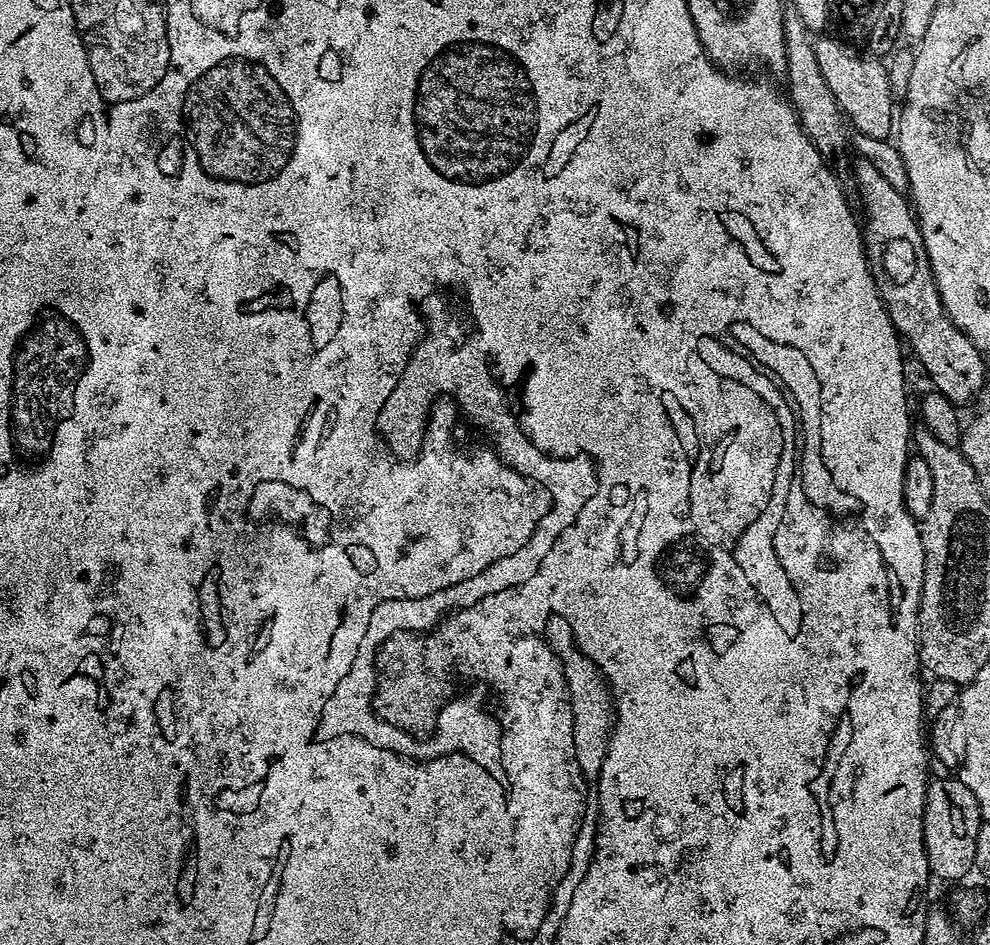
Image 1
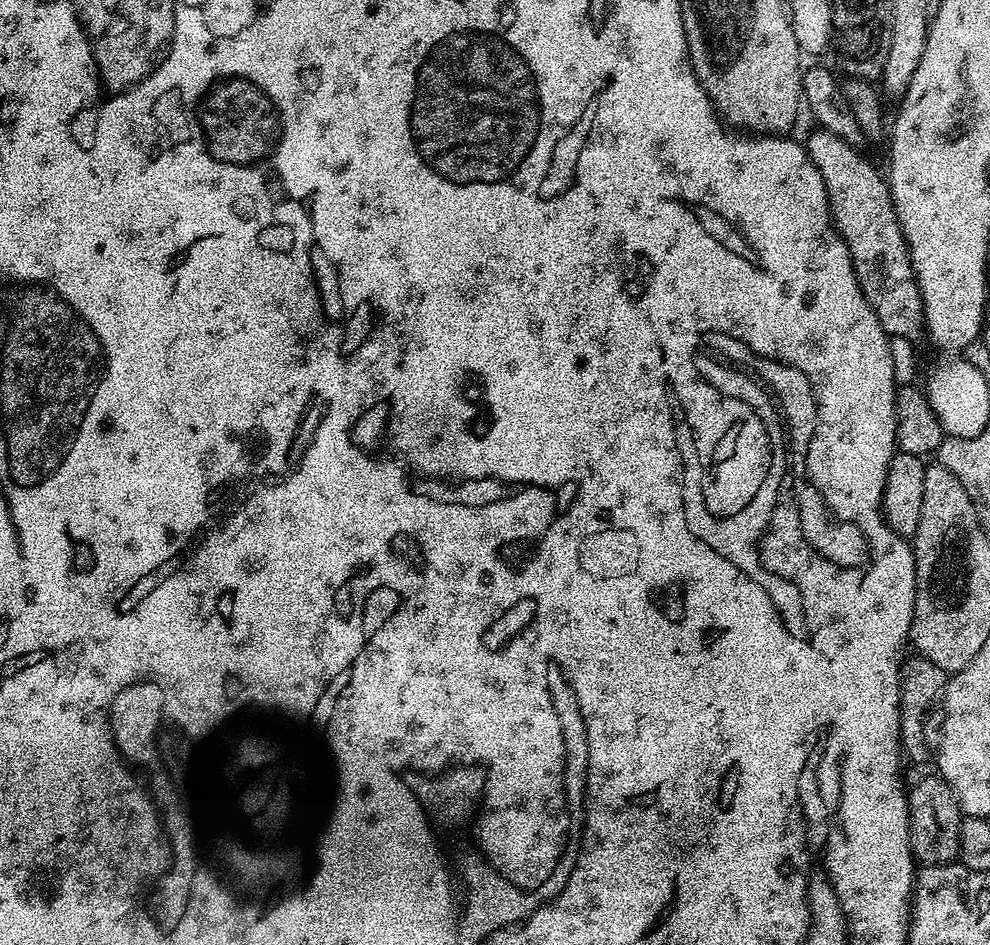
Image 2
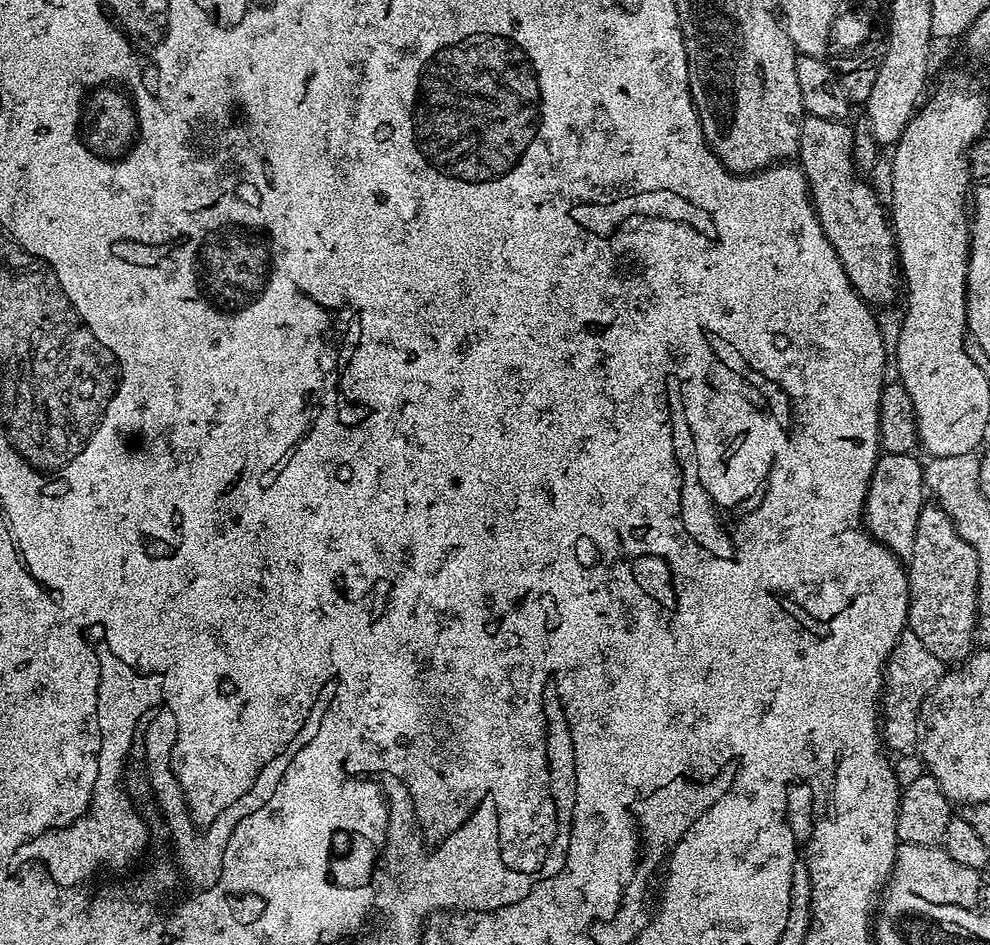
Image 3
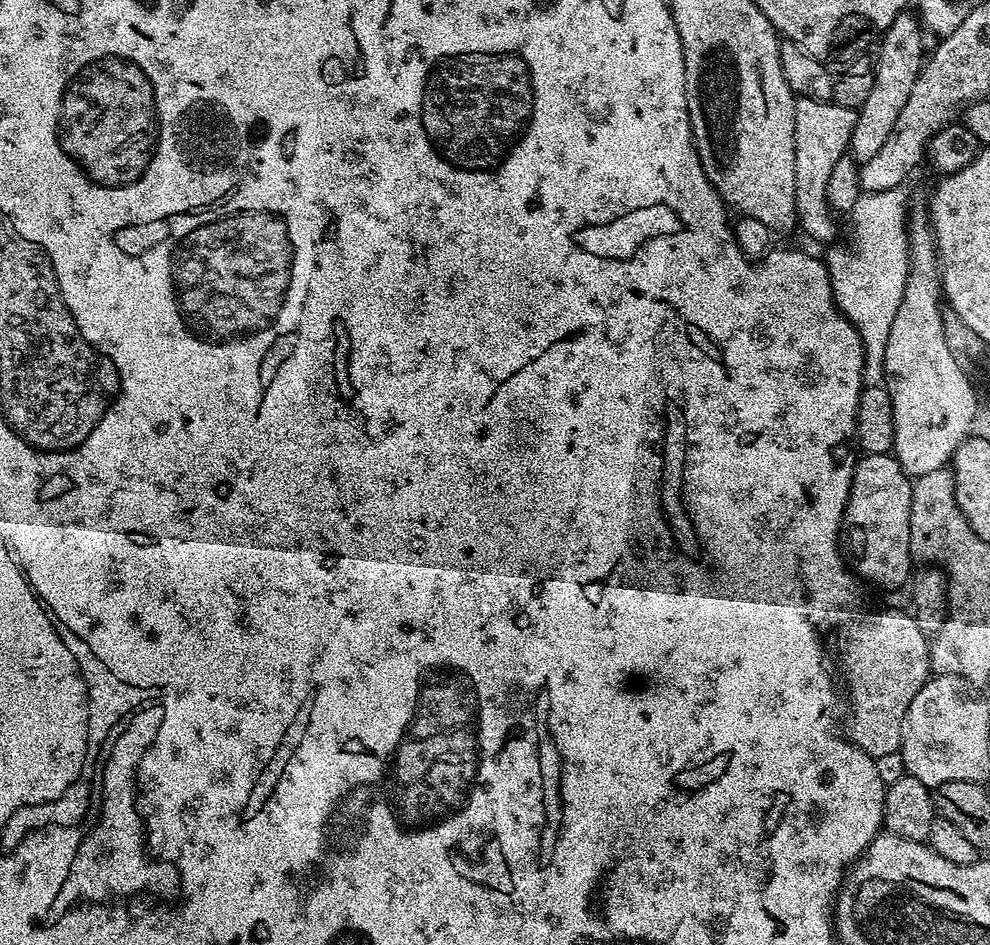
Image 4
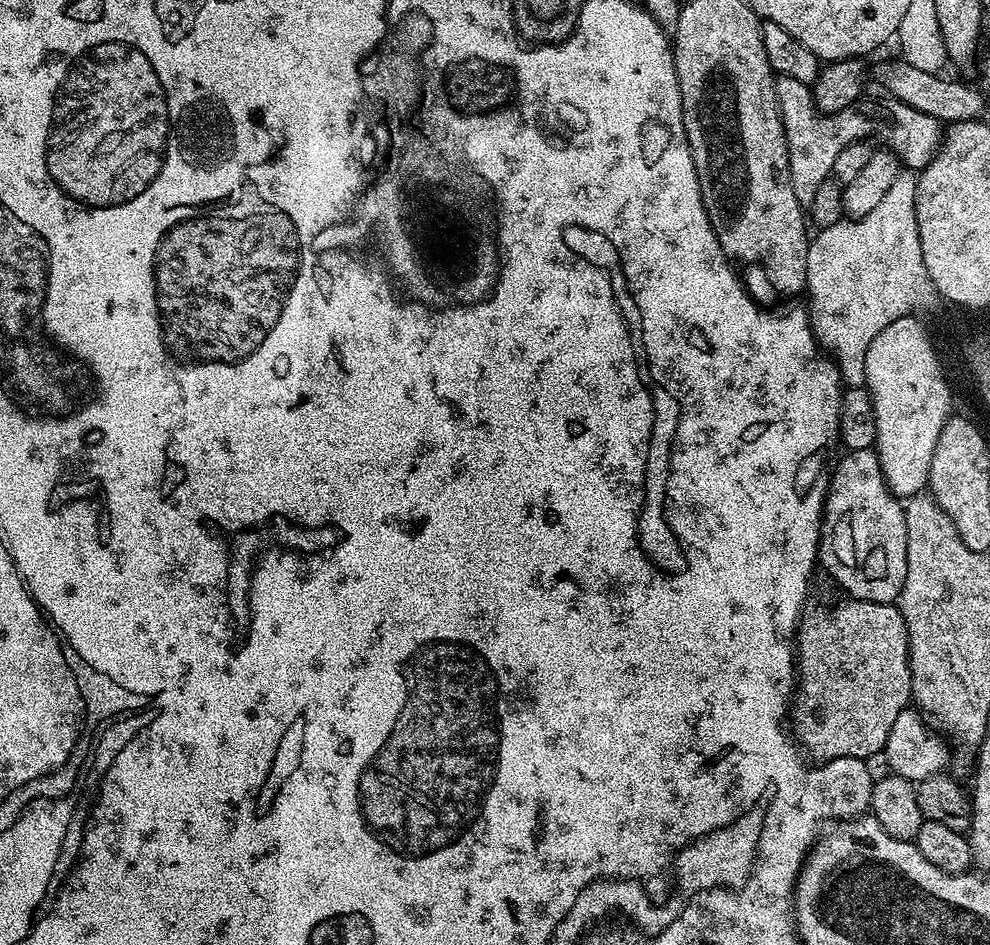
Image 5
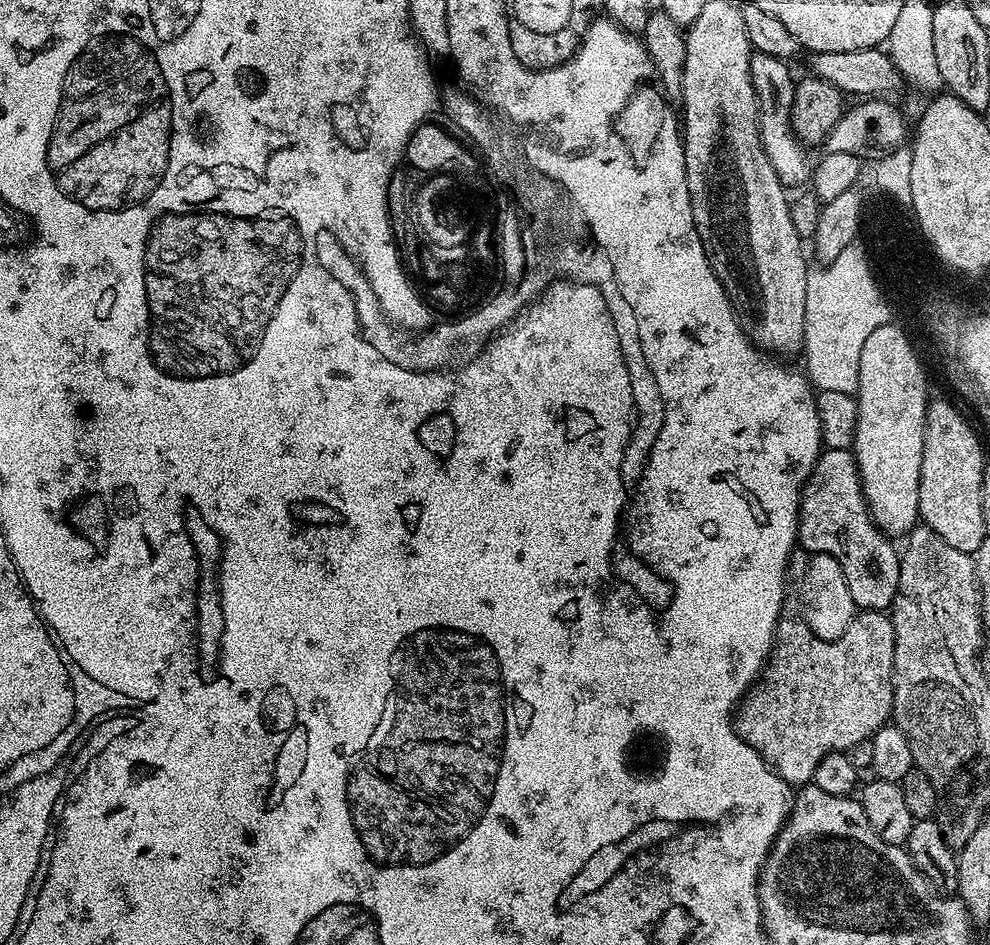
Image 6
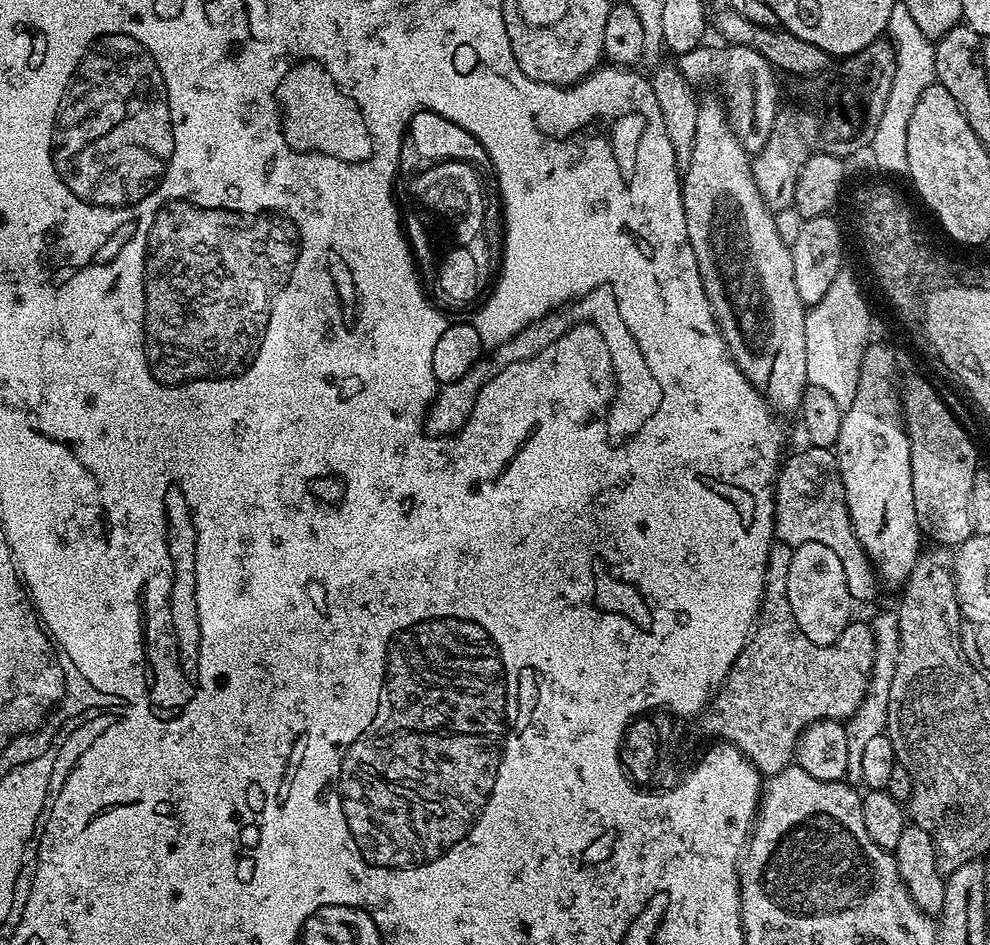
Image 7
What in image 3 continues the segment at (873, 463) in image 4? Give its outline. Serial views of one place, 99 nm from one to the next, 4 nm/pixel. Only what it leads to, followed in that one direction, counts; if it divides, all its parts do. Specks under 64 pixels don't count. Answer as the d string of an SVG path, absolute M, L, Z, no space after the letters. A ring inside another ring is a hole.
M884 452L876 461L876 468L872 471L868 493L864 499L863 525L869 536L880 541L895 556L907 558L914 550L914 534L918 530L918 514L926 503L926 489L924 487L924 464L916 461L912 454L890 454Z

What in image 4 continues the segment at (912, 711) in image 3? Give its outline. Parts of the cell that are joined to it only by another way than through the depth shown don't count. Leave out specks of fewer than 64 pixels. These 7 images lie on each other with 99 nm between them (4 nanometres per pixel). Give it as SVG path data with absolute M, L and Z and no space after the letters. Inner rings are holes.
M884 608L854 621L840 640L840 672L852 703L846 736L873 760L900 751L906 710L932 672L929 647L929 637L918 626L915 615L896 608Z

